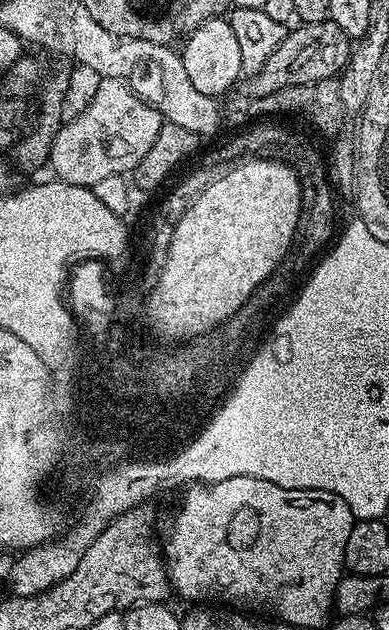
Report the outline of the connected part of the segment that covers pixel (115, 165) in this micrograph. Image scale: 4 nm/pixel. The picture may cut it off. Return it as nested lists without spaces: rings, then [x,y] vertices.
[[[102,77],[96,83],[97,90],[85,110],[62,124],[49,152],[48,168],[54,169],[60,180],[72,185],[91,187],[99,179],[107,179],[107,175],[132,174],[143,155],[151,151],[155,139],[159,139],[163,124],[161,113],[143,103],[125,82]]]

